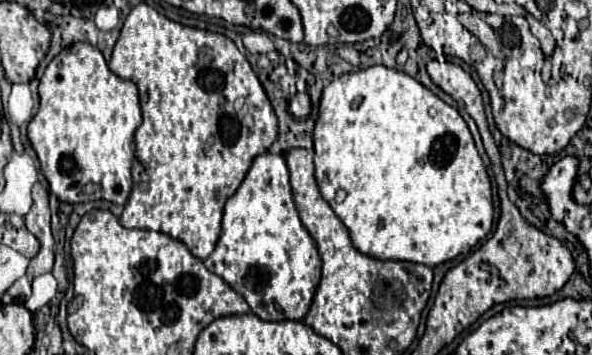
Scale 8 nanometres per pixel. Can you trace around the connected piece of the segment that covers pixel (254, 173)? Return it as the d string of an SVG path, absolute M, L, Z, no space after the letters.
M267 152L253 160L243 184L225 204L223 232L205 266L239 292L261 320L305 318L321 280L321 258L299 220L283 156Z

